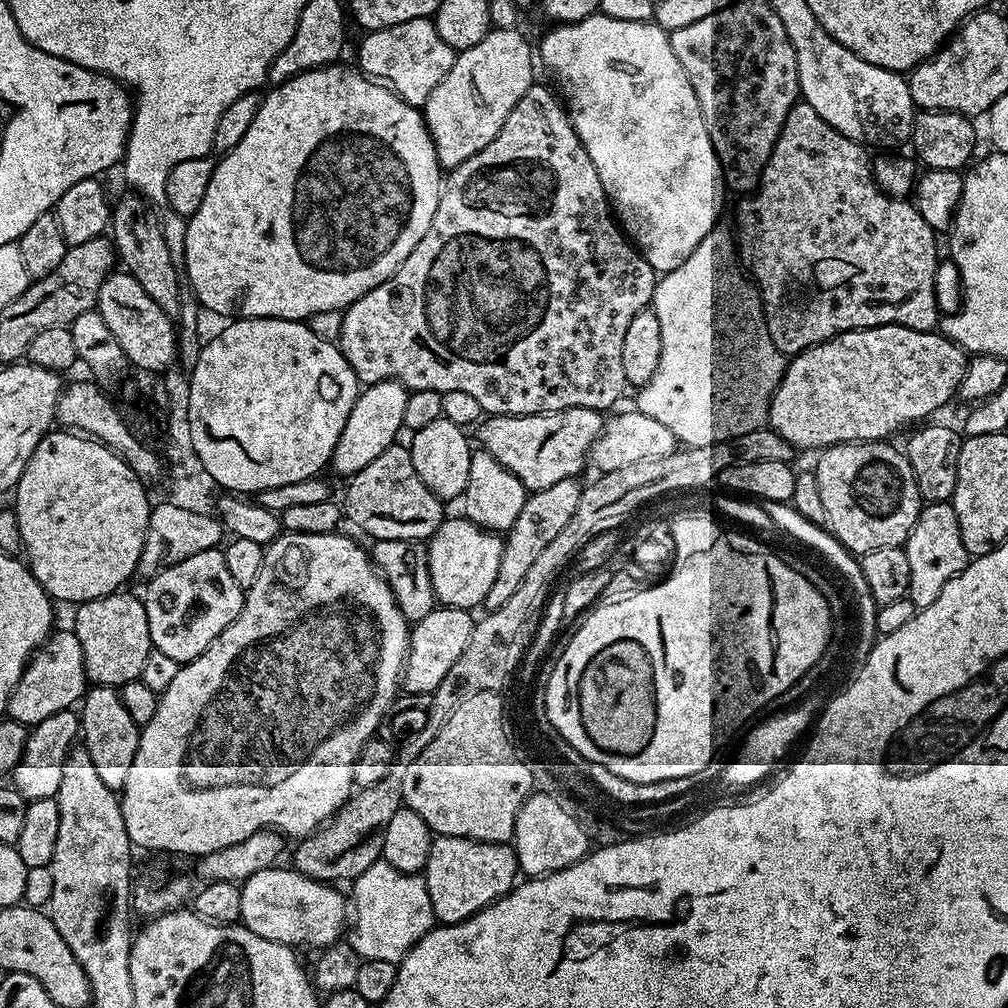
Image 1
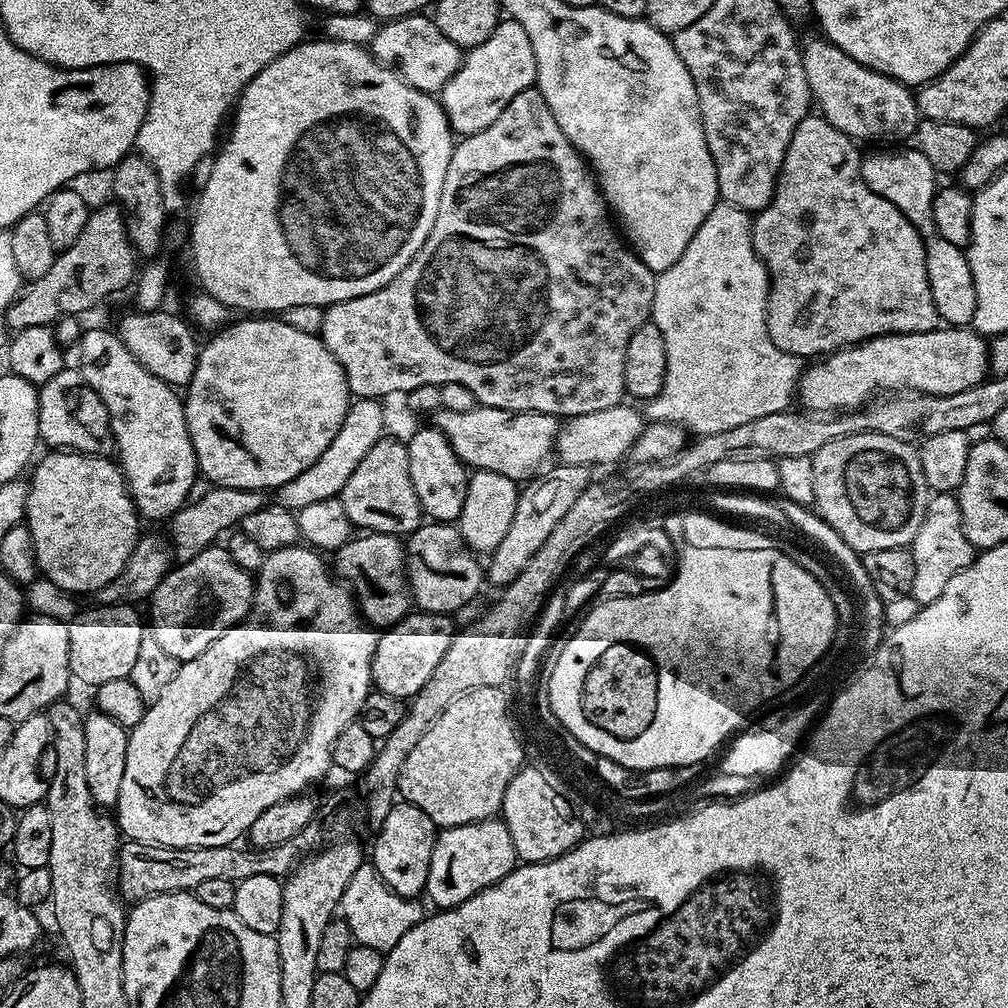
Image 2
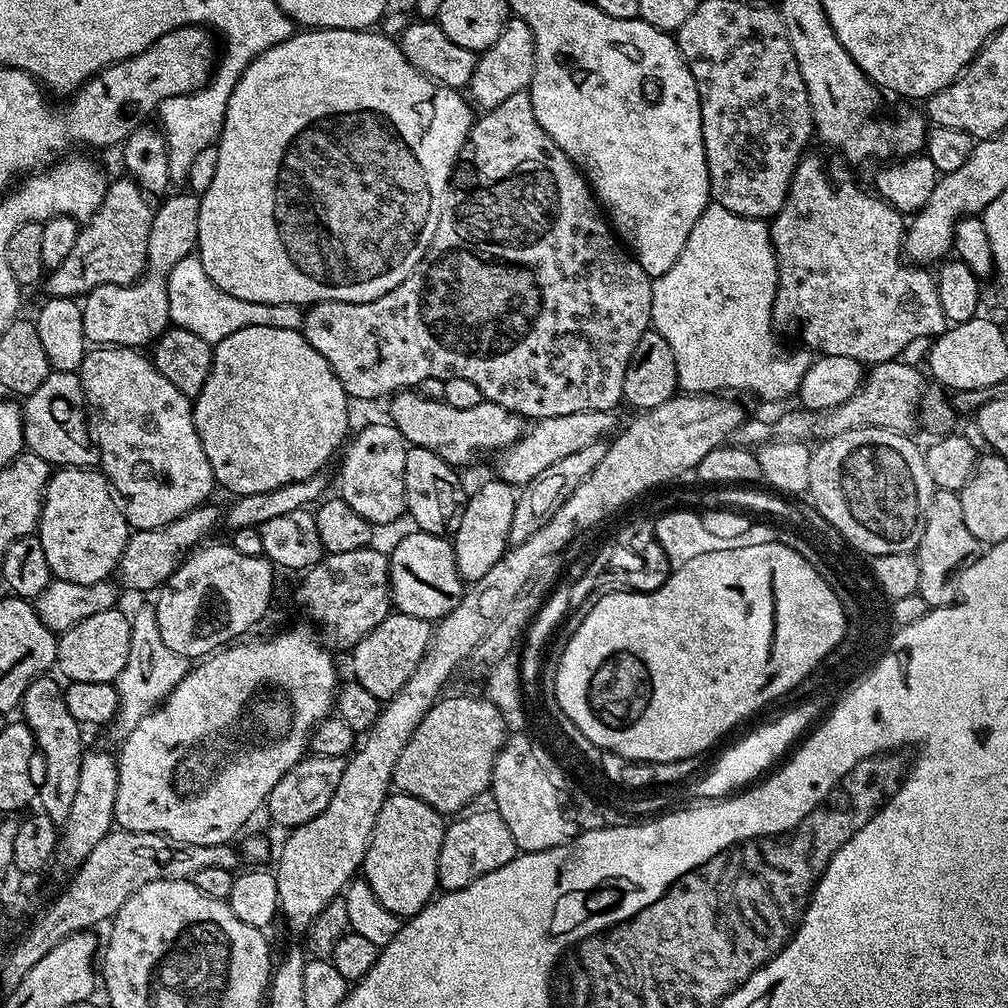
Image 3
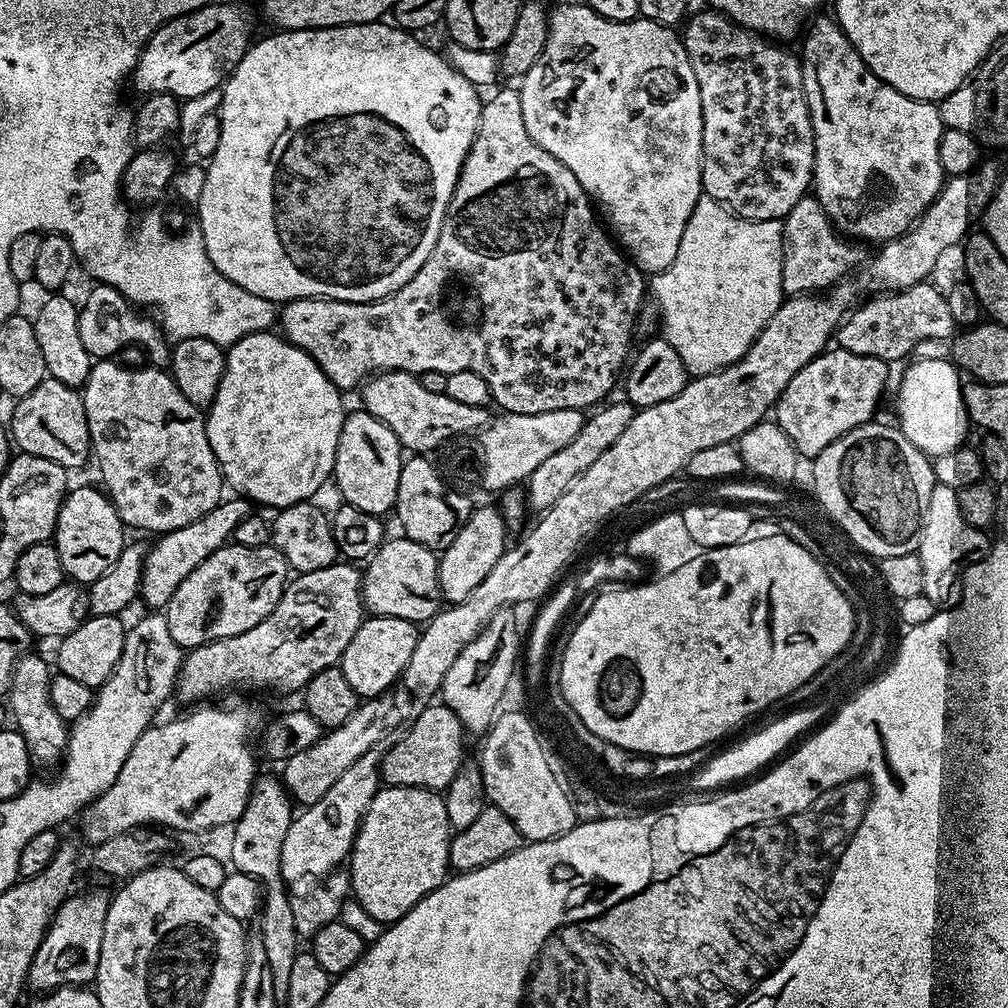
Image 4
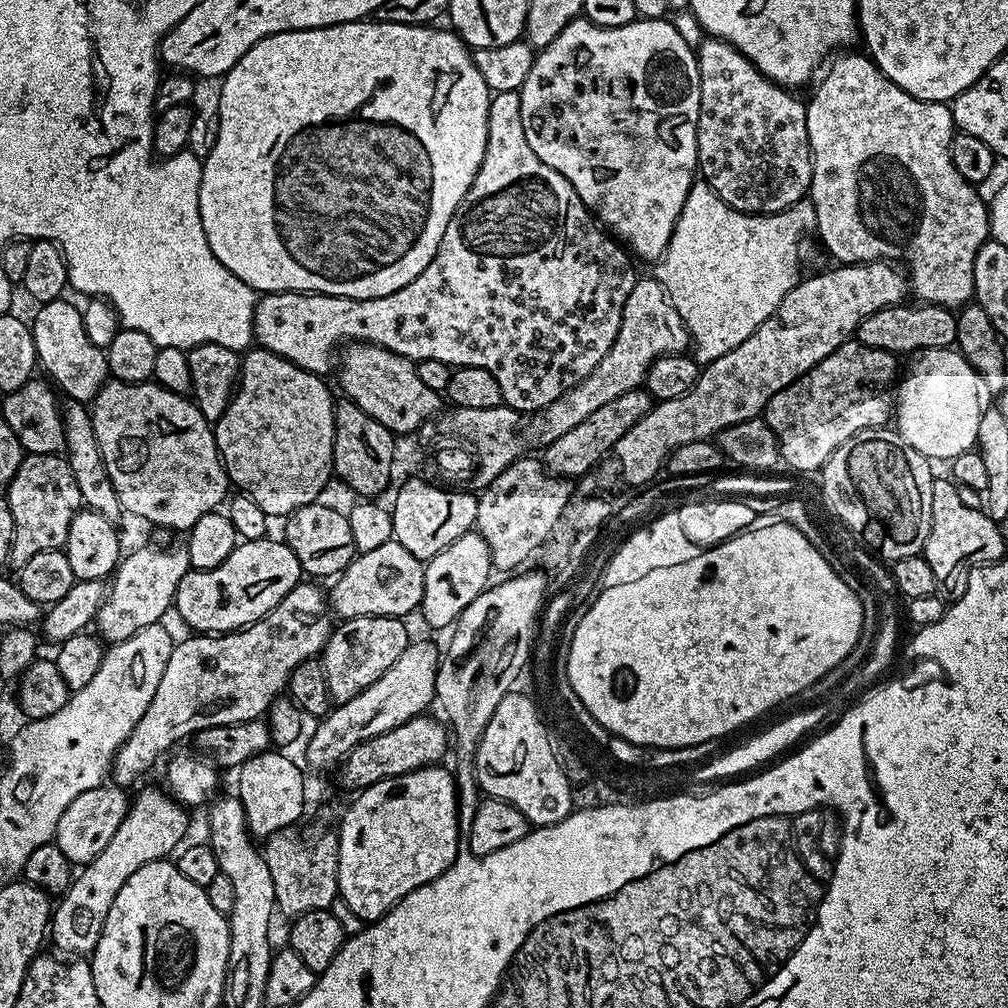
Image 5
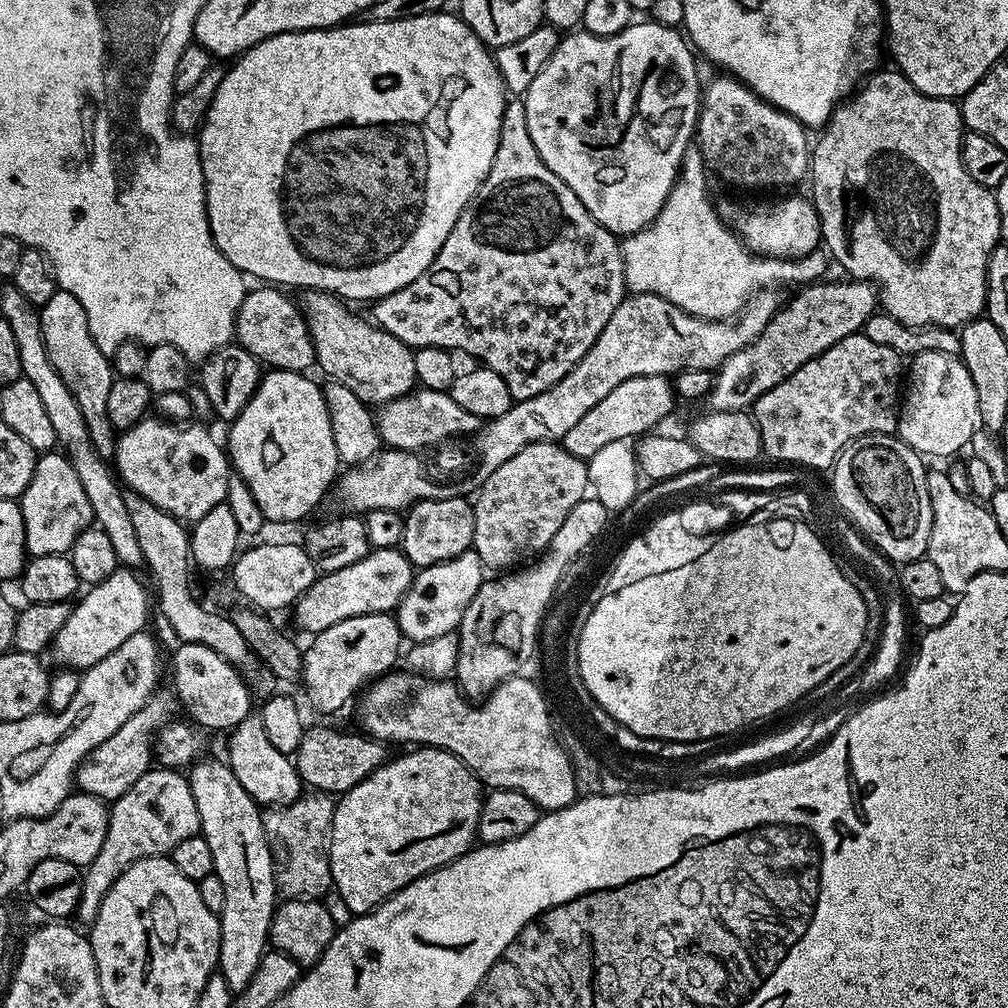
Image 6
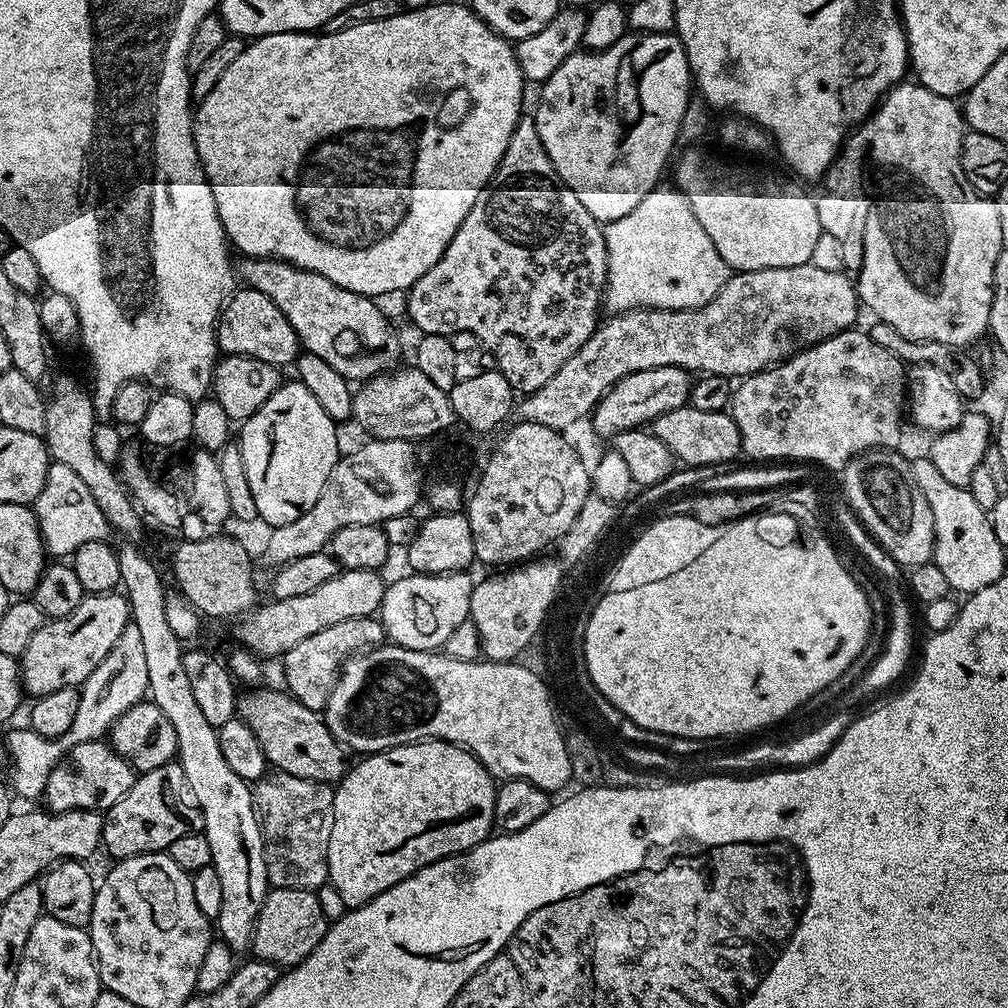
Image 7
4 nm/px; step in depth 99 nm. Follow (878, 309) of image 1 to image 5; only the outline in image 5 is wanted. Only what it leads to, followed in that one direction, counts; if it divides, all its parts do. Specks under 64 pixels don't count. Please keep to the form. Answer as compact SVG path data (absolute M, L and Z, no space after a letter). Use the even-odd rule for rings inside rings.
M905 302L899 307L878 310L878 314L870 314L870 318L866 318L858 326L855 339L871 348L886 350L893 354L909 354L931 347L952 348L956 344L958 334L956 318L957 313L950 308L923 302Z

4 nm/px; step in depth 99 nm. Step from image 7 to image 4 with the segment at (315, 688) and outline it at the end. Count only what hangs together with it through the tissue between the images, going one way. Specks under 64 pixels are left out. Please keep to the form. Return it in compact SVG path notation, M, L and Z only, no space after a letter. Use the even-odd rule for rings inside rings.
M369 615L358 626L358 634L350 638L350 646L342 654L338 667L342 674L346 674L346 682L354 686L357 696L361 698L380 698L385 695L388 687L395 685L400 677L404 675L406 666L410 662L410 654L414 654L418 628L413 621L406 618L390 618L389 616Z

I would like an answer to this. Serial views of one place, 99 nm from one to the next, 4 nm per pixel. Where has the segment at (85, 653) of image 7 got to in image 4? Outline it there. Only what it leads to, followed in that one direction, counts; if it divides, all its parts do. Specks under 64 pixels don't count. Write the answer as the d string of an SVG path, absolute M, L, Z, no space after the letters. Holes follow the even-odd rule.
M221 499L220 504L214 506L210 514L198 518L198 522L190 522L190 526L182 526L173 532L163 533L157 539L160 541L153 548L147 549L144 558L144 573L140 579L139 599L145 600L152 607L149 609L167 609L170 598L174 598L174 590L182 586L186 574L190 574L190 570L198 570L198 566L202 566L202 562L206 562L210 554L214 554L229 543L232 540L232 531L238 526L238 522L242 522L242 518L253 515L253 505L247 499L228 499Z

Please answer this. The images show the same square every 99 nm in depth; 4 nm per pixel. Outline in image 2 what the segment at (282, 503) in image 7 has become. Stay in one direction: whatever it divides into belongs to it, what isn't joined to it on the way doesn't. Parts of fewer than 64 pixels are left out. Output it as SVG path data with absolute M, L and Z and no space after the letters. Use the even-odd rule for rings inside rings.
M240 318L240 321L238 320L219 329L213 335L216 337L208 345L205 343L201 347L200 357L194 370L194 378L186 386L186 395L183 397L186 426L190 430L190 442L194 446L196 466L203 479L205 476L206 479L212 480L208 482L221 488L275 490L286 482L298 478L298 474L302 474L310 466L314 466L314 462L318 462L318 454L322 454L322 450L326 450L326 446L330 446L330 442L334 442L334 434L338 434L348 413L350 403L348 379L342 366L338 366L334 354L330 354L330 350L326 350L326 346L320 341L319 336L302 334L302 330L294 330L294 326L290 326L282 318Z

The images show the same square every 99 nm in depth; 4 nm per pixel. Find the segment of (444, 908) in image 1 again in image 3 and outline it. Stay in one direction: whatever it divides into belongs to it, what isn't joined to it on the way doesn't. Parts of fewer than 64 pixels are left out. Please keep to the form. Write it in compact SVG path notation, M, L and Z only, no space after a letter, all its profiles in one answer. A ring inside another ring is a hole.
M495 810L471 812L453 819L456 821L453 824L451 821L444 829L436 879L437 885L444 892L462 890L470 886L470 882L482 878L482 874L490 874L490 870L506 866L506 862L510 862L518 855L516 839L514 834L510 834L510 826L502 822L502 814L498 814Z

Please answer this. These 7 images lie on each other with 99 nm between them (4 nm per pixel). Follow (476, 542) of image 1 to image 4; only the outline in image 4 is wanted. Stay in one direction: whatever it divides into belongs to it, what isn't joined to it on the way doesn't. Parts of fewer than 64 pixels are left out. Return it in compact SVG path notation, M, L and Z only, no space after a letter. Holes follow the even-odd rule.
M385 539L380 549L367 561L362 572L364 607L374 616L427 622L442 607L437 553L413 540L399 539Z

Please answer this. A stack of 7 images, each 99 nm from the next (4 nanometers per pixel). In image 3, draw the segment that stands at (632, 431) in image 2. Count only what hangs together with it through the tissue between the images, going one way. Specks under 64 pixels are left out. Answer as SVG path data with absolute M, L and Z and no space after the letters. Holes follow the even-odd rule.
M586 410L578 414L558 414L558 418L537 420L516 443L495 457L497 464L495 475L513 486L528 484L534 478L538 478L538 474L546 470L546 466L554 466L554 462L583 450L584 447L590 446L590 442L604 440L607 432L612 427L613 429L617 427L614 417L612 412Z

